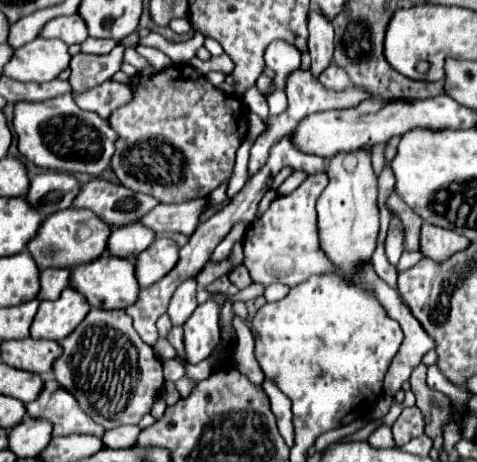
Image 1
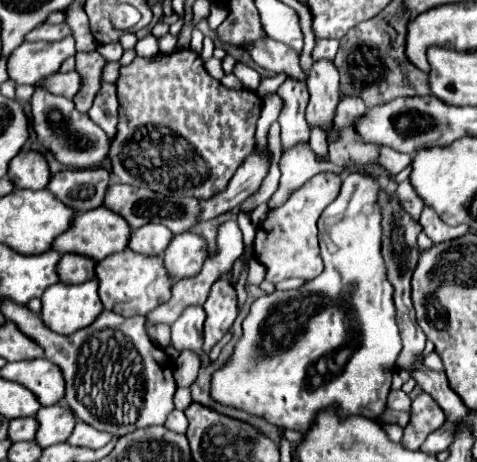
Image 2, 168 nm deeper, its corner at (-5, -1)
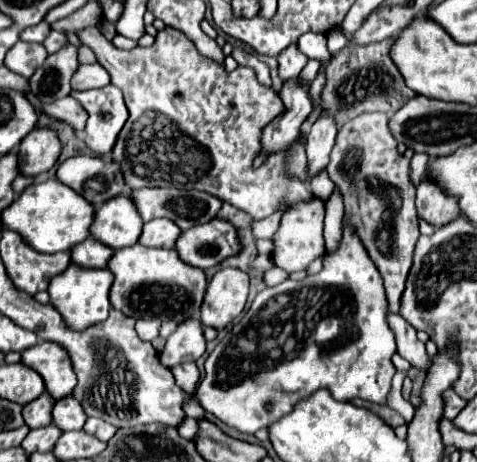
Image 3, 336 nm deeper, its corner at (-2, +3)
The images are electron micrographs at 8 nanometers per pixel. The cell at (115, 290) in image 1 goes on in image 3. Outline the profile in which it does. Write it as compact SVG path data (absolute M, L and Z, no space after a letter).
M133 244L115 250L107 268L113 274L109 300L115 310L121 310L131 318L173 318L177 322L199 316L199 308L207 286L205 274L203 270L181 262L175 250Z

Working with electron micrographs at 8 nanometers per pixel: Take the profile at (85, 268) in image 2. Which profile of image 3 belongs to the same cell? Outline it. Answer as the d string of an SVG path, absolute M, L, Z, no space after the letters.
M85 238L81 244L73 246L73 250L69 250L71 254L71 264L81 266L81 268L105 268L113 250L103 246L101 242L95 242L89 238Z

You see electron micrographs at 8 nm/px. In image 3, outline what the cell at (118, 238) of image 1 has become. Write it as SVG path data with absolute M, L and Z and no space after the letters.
M151 220L143 224L143 232L139 236L139 244L151 248L173 248L181 230L171 220Z

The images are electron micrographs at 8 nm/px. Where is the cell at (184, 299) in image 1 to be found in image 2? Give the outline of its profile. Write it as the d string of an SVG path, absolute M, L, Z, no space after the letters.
M190 306L182 312L182 316L172 324L172 346L178 352L190 350L198 354L200 360L208 360L208 354L202 350L204 344L204 308Z

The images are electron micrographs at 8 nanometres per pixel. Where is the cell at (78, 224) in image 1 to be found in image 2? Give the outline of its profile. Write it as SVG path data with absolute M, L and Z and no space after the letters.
M94 208L94 210L88 210L84 214L76 214L72 226L68 228L68 232L64 232L64 236L58 236L56 242L52 244L54 250L58 252L76 252L76 254L84 254L84 256L90 256L94 260L104 260L106 256L114 254L114 252L120 252L120 250L126 250L128 248L128 236L132 234L132 228L128 228L128 222L122 220L120 214L112 212L110 208Z

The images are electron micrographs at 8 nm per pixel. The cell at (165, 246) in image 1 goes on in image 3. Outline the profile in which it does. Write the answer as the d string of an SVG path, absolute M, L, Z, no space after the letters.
M211 220L207 224L197 224L177 238L177 254L189 266L207 270L221 260L239 252L239 242L235 230L225 220Z

